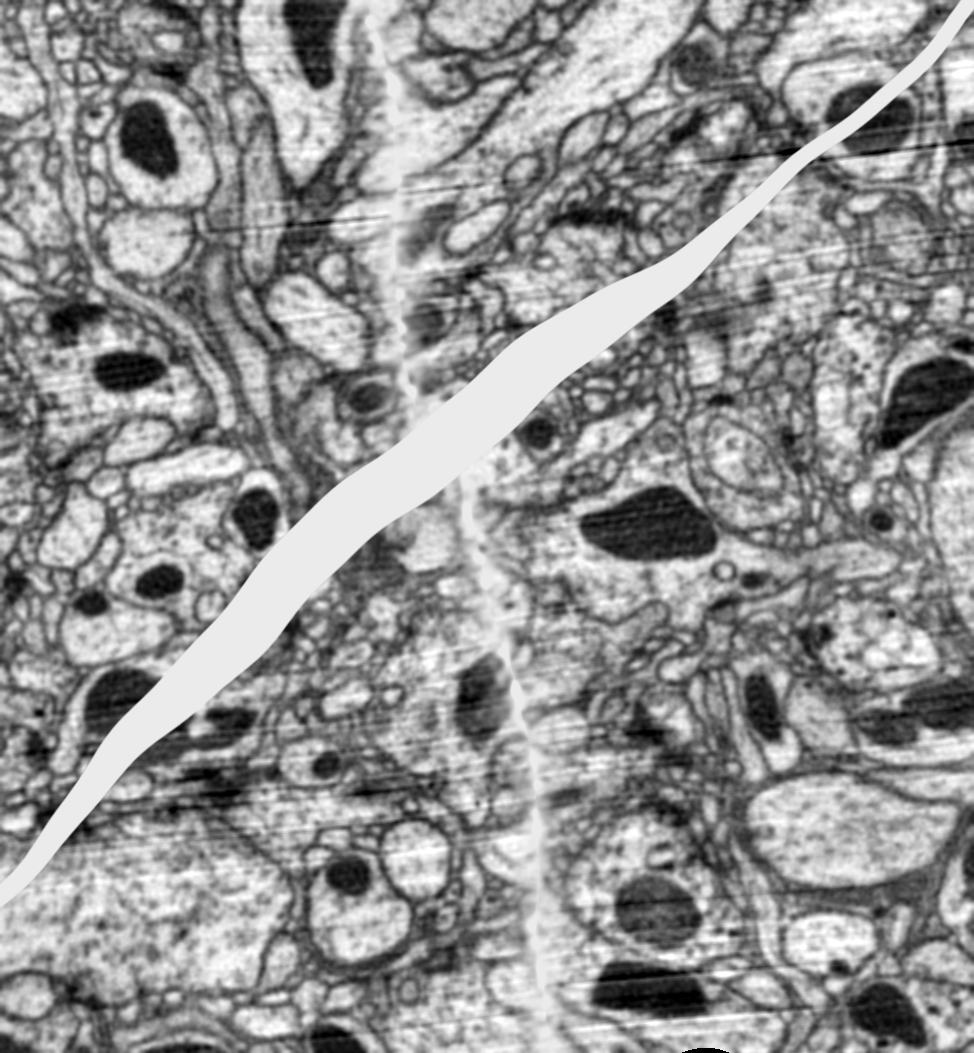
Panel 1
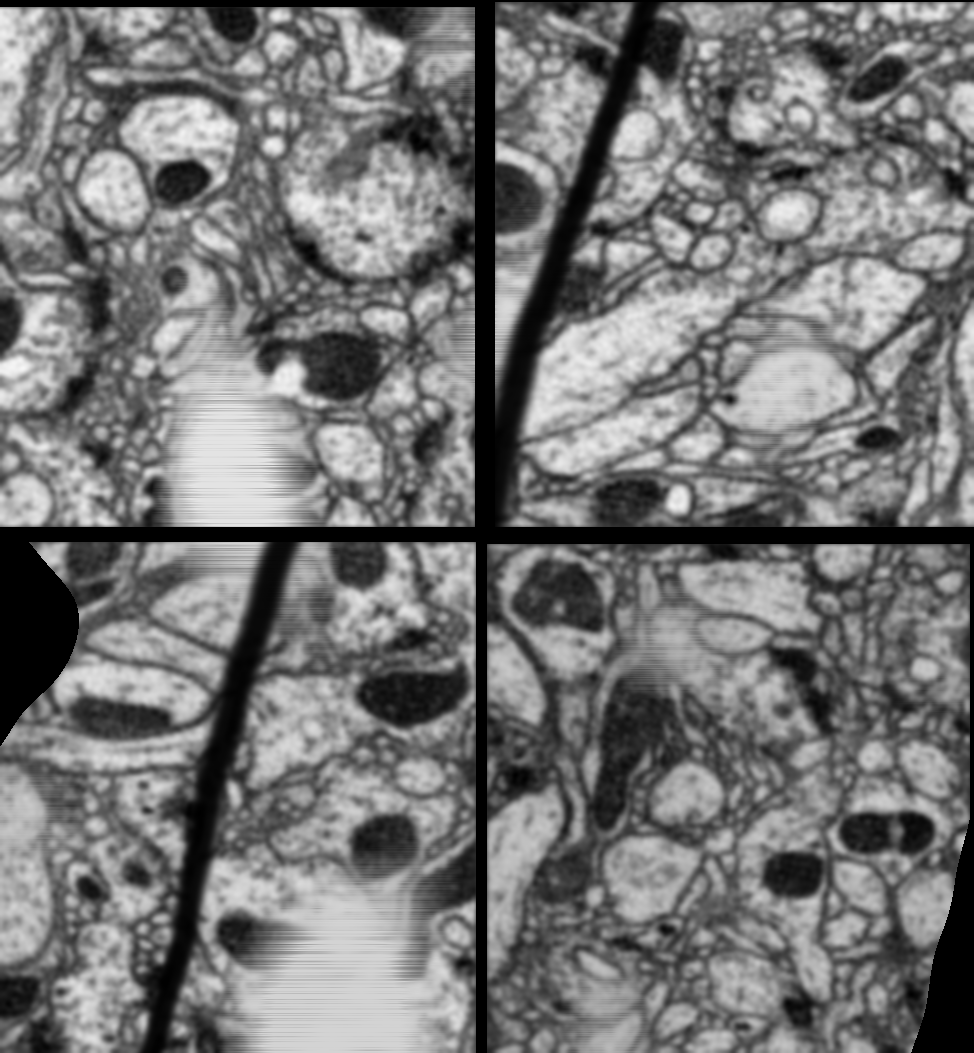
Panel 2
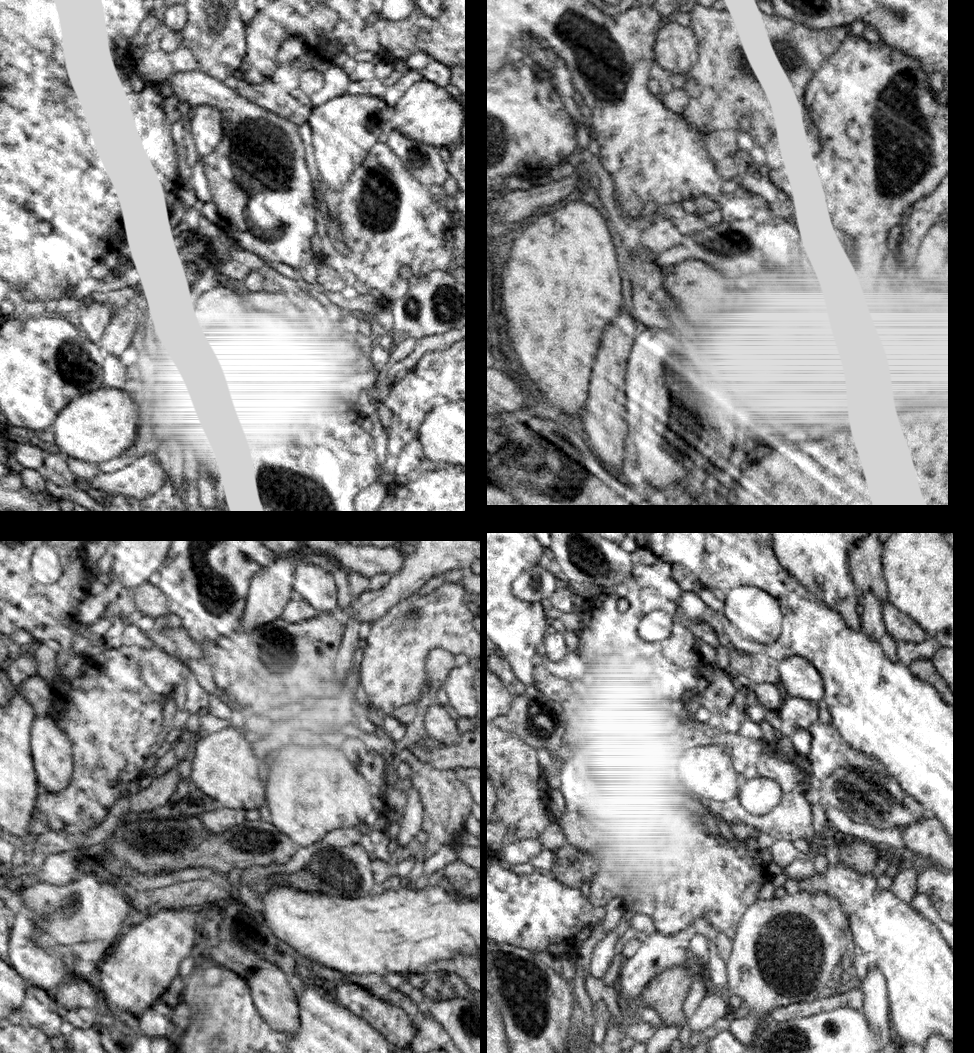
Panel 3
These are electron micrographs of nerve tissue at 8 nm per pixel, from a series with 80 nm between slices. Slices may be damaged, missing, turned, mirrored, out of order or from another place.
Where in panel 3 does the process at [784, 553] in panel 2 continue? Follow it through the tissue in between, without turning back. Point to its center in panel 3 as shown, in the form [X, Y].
[424, 164]

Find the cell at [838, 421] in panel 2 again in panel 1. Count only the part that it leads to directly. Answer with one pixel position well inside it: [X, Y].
[403, 43]

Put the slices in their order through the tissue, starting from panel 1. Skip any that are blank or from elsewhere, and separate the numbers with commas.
1, 3, 2

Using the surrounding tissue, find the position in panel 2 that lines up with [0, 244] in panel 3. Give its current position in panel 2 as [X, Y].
[317, 136]

